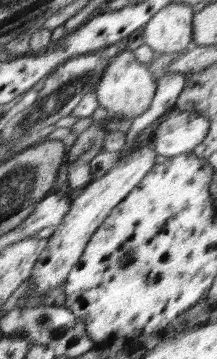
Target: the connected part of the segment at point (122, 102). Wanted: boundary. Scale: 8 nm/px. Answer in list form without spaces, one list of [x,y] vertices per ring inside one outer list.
[[[122,50],[109,60],[93,91],[96,93],[99,105],[106,108],[110,116],[123,122],[131,122],[150,106],[156,89],[155,78],[145,64],[138,62],[134,51]]]

